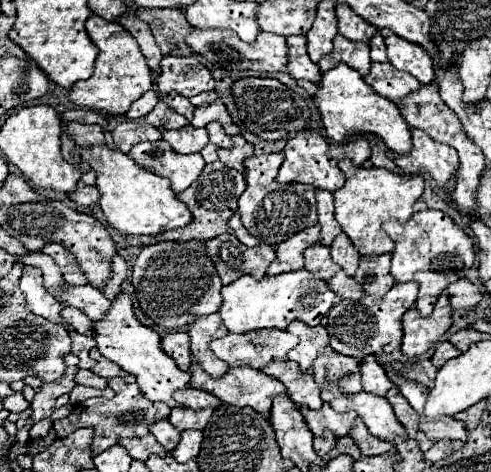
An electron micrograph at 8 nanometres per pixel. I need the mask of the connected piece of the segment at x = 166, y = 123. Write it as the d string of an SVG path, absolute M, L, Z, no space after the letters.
M157 102L157 106L143 118L147 124L155 126L157 130L165 132L165 130L177 130L181 126L185 126L189 120L185 120L181 114L169 110L163 102Z

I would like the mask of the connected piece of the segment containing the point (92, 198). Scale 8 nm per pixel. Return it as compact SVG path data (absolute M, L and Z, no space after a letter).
M79 182L77 190L71 192L69 198L73 202L77 202L79 206L91 206L91 204L95 204L99 200L99 188L97 186L87 186L87 184Z

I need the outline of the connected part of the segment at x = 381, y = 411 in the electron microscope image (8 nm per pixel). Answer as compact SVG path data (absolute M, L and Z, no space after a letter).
M329 386L321 392L321 398L331 404L333 410L347 412L355 410L359 418L365 422L369 432L385 442L395 442L395 438L407 440L407 432L403 426L399 426L399 420L393 414L391 404L387 398L369 394L369 392L359 392L359 394L341 394L337 386Z

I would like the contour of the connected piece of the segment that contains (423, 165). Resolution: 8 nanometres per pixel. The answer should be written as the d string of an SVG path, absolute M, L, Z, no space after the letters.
M413 130L413 152L409 156L395 156L393 162L407 176L415 176L427 170L439 188L451 184L459 170L457 150L431 140L421 130Z

